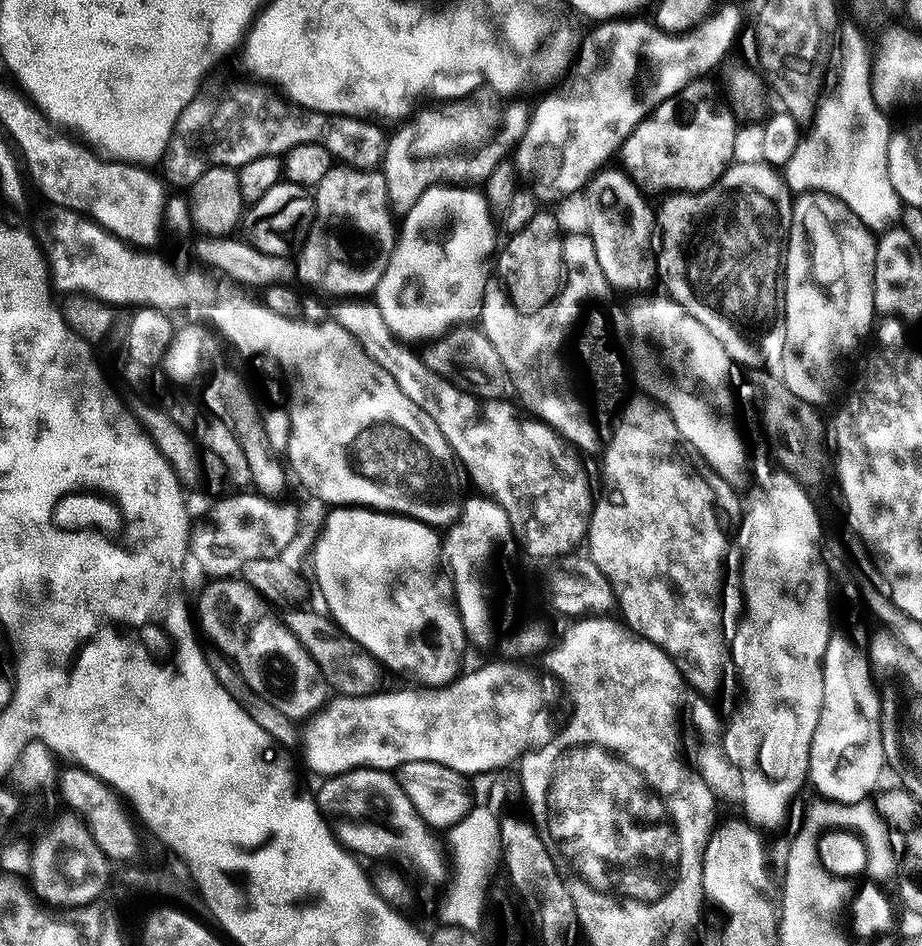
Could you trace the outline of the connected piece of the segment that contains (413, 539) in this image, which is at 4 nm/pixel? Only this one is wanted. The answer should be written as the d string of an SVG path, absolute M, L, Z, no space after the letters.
M336 506L327 513L323 531L320 532L319 540L316 541L315 547L310 552L310 563L312 562L312 568L316 571L316 584L320 587L321 594L324 595L325 606L323 607L327 615L331 616L348 636L363 645L387 669L390 667L397 668L400 672L409 672L410 675L417 676L420 679L417 681L424 686L452 683L457 676L461 675L460 663L464 660L464 648L466 649L464 617L458 607L457 597L454 595L452 577L442 571L441 541L441 533L433 525L423 524L421 520L414 520L410 516L389 514L383 510L359 506Z

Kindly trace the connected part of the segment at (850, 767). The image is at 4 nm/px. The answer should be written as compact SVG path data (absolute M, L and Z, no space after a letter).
M826 686L822 692L818 723L811 738L808 782L819 797L840 803L865 799L884 772L883 740L879 725L861 714L854 693L847 686Z

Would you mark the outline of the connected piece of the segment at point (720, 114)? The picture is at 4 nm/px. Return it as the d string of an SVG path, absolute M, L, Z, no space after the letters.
M704 83L695 85L696 96L679 94L663 101L626 138L623 171L645 193L701 192L733 163L738 121L712 97L711 86Z

